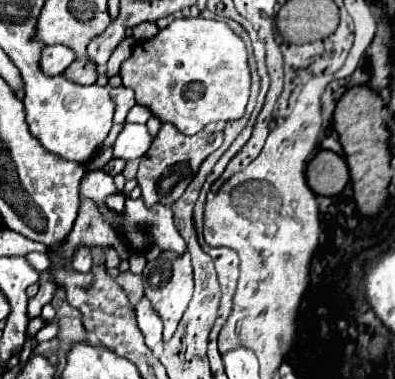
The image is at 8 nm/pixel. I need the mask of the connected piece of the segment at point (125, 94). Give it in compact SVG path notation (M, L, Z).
M126 86L112 88L112 90L110 90L110 98L112 98L112 102L116 104L114 124L124 124L128 112L130 112L130 110L134 108L134 104L136 104L136 100L134 100L134 90L130 90L130 88L126 88Z

